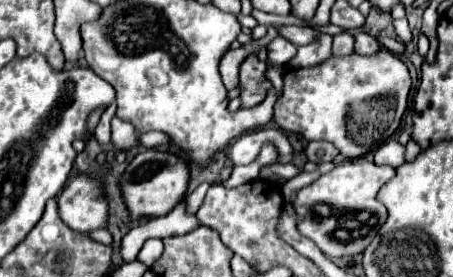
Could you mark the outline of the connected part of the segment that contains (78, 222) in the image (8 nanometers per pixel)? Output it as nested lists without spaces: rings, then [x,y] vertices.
[[[76,175],[58,195],[58,215],[78,233],[106,227],[108,203],[102,187],[86,175]]]

